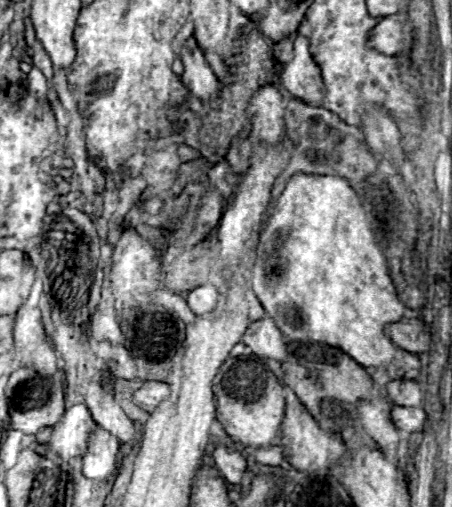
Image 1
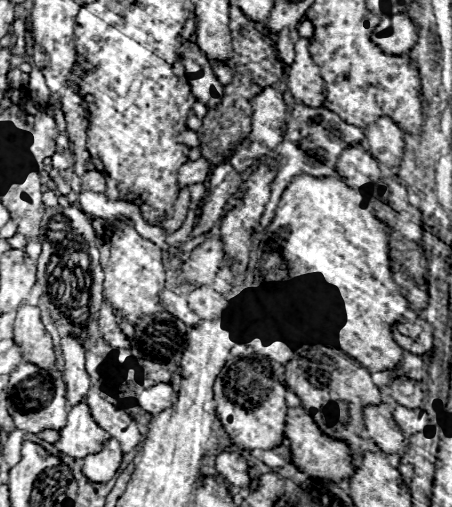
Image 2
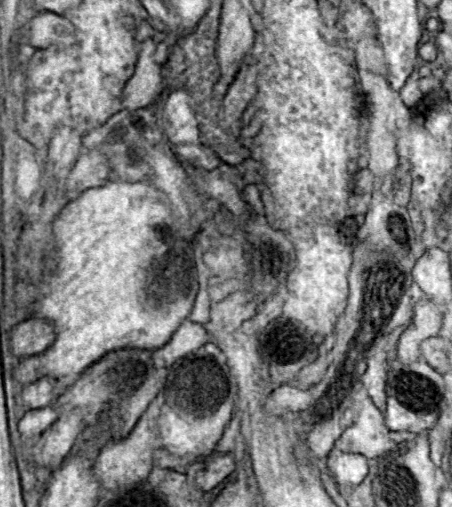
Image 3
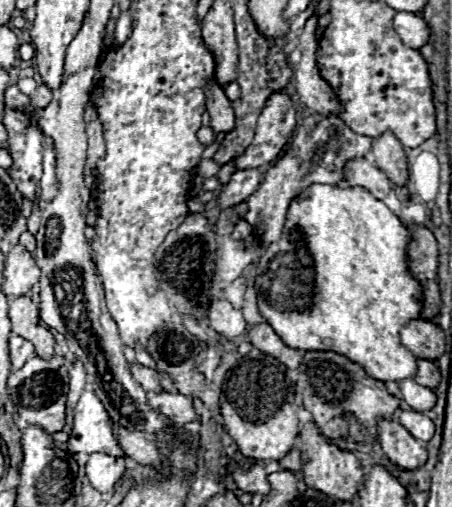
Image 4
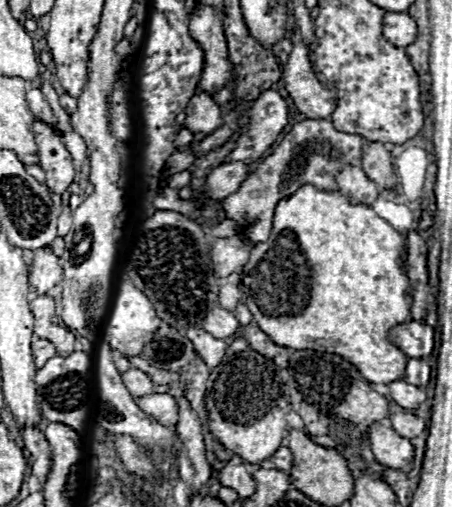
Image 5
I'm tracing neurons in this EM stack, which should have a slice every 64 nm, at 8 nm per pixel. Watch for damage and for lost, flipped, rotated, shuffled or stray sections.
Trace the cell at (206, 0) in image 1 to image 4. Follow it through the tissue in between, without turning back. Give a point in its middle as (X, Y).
(218, 32)

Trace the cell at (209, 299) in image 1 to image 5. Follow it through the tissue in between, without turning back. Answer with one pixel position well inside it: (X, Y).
(220, 322)

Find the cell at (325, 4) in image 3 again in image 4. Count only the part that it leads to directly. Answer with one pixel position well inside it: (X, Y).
(124, 26)

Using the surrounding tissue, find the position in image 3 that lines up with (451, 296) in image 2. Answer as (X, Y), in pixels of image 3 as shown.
(0, 296)

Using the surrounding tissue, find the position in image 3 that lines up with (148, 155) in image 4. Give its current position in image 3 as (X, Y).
(303, 155)

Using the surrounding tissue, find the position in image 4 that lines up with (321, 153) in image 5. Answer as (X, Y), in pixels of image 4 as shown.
(335, 155)

